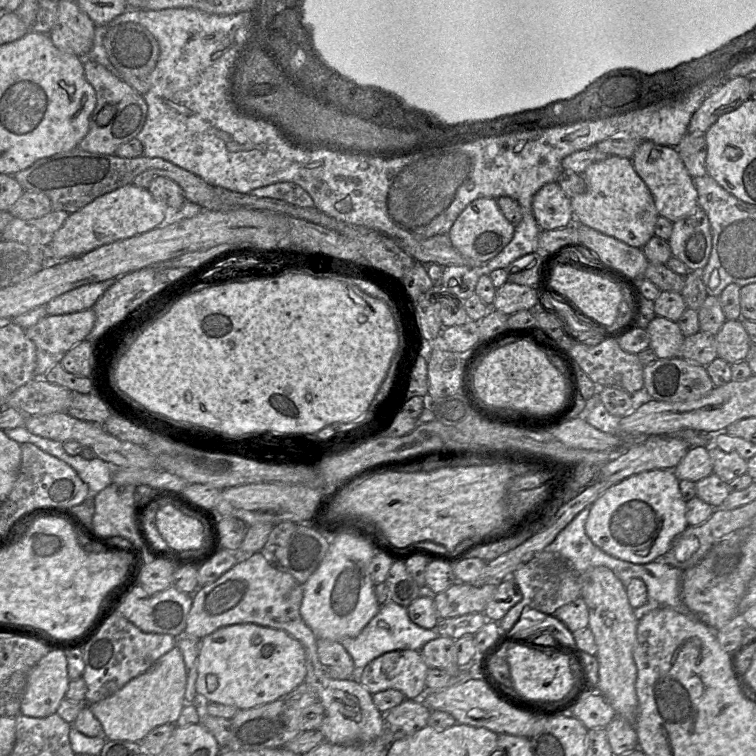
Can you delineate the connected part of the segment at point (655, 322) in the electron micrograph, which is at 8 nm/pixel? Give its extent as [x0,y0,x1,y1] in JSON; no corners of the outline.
[646,316,685,359]

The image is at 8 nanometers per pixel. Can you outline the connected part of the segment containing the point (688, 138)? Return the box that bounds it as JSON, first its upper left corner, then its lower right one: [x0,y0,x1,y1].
[676,134,707,178]

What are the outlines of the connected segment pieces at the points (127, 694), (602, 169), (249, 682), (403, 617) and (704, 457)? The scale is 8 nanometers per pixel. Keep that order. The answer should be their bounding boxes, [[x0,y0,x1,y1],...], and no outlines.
[[88,646,186,742],[571,155,658,248],[196,623,305,710],[339,602,438,673],[673,446,713,483]]

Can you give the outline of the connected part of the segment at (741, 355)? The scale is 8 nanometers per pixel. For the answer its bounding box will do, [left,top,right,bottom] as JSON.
[715,320,751,364]

